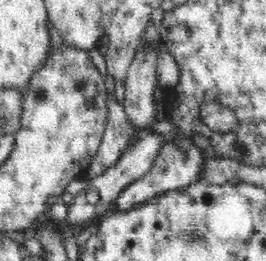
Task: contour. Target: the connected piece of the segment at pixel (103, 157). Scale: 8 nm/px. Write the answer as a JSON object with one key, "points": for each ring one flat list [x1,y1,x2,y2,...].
{"points":[[108,96,106,101,109,110,106,130,100,141,98,153,94,155,93,161,84,173,87,179,97,177,106,169,113,167,121,154,129,148,135,133,124,106,117,102,115,96]]}

